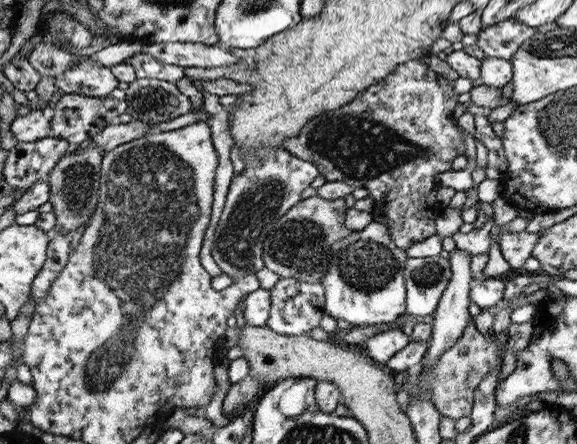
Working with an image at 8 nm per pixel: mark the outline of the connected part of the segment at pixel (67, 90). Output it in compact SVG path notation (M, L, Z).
M81 60L75 68L65 70L56 78L57 90L65 94L79 94L91 98L109 96L113 88L118 88L117 78L111 74L111 68L99 66L97 62Z

